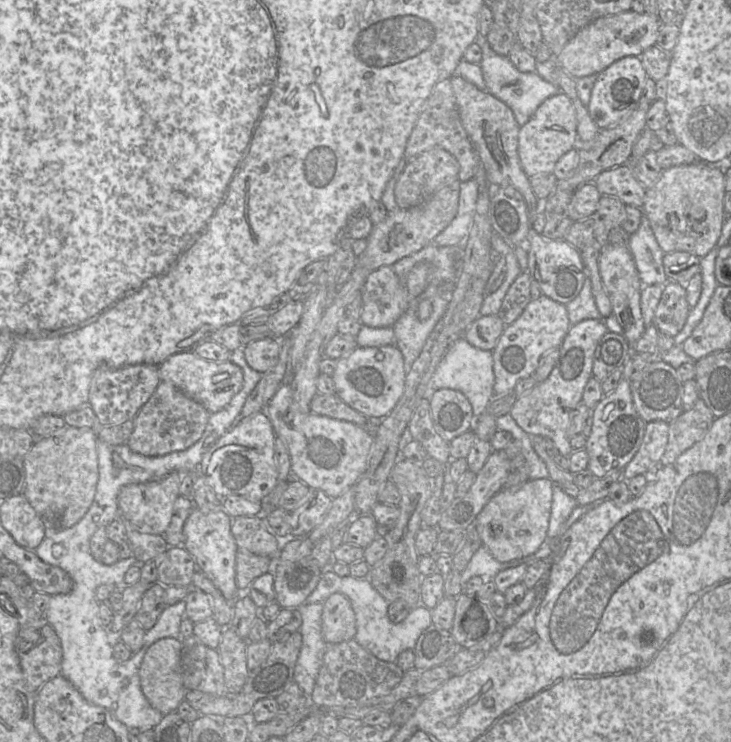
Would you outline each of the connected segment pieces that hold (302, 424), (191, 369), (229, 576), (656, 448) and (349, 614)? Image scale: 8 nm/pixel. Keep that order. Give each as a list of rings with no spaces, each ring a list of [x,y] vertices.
[[[289,351],[283,385],[279,387],[269,401],[265,408],[265,413],[272,423],[276,436],[282,439],[289,451],[293,478],[302,481],[310,489],[322,490],[333,499],[354,487],[364,473],[373,443],[373,435],[367,429],[348,421],[318,415],[313,412],[301,413],[300,411],[292,410],[292,389],[289,383],[293,375],[292,369],[290,369],[290,355]]]
[[[192,350],[179,351],[164,359],[158,365],[160,382],[177,387],[187,396],[200,403],[209,413],[226,407],[243,386],[243,372],[230,361],[213,362],[199,357]]]
[[[195,507],[185,521],[183,535],[185,549],[195,559],[197,569],[201,570],[229,601],[235,601],[241,592],[236,586],[235,567],[239,547],[231,532],[232,518],[224,510],[204,513]]]
[[[656,420],[646,423],[645,434],[639,450],[623,469],[623,478],[628,480],[643,475],[651,466],[661,463],[660,460],[668,443],[669,425]]]
[[[334,593],[323,603],[322,636],[326,643],[335,644],[354,639],[356,618],[349,599]]]

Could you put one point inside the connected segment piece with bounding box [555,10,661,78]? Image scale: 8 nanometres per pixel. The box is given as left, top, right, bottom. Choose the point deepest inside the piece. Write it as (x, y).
(596, 46)

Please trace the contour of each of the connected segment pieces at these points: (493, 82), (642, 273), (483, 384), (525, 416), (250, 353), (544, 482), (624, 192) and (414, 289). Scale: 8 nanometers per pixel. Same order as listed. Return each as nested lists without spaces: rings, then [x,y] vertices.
[[[478,34],[474,43],[477,43],[482,50],[482,59],[479,65],[487,87],[486,91],[504,102],[512,110],[520,127],[529,121],[546,99],[562,93],[557,86],[542,79],[538,73],[523,73],[517,70],[508,57],[501,56],[492,50],[486,37]]]
[[[644,214],[638,229],[630,234],[628,248],[643,285],[664,285],[668,281],[662,261],[665,253],[659,246]]]
[[[464,338],[456,339],[448,348],[430,380],[430,390],[453,389],[463,393],[469,400],[473,414],[478,417],[486,410],[494,396],[494,370],[492,351],[472,346]]]
[[[587,319],[571,325],[560,346],[559,358],[548,378],[517,397],[511,408],[510,415],[519,427],[530,436],[550,438],[562,456],[569,457],[574,451],[568,438],[571,412],[582,402],[584,387],[592,376],[596,346],[608,331],[606,325],[597,319]]]
[[[268,337],[250,342],[242,350],[248,365],[259,373],[265,373],[276,365],[280,345],[278,339]]]
[[[550,478],[528,480],[523,485],[504,488],[490,499],[477,516],[475,526],[488,551],[500,562],[509,562],[536,552],[547,537],[555,483]]]
[[[621,165],[603,171],[593,183],[601,195],[615,196],[625,205],[642,208],[646,188],[637,180],[628,165]]]
[[[419,262],[407,273],[405,277],[399,277],[389,266],[381,266],[369,273],[361,291],[362,312],[360,323],[364,326],[380,328],[393,327],[402,314],[407,310],[410,302],[421,295],[431,282],[432,266],[428,262]]]

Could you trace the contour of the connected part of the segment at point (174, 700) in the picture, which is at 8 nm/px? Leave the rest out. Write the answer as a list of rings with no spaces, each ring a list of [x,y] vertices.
[[[162,638],[149,647],[140,667],[142,692],[150,705],[164,716],[177,711],[187,692],[181,676],[181,653],[182,643],[178,638]]]

